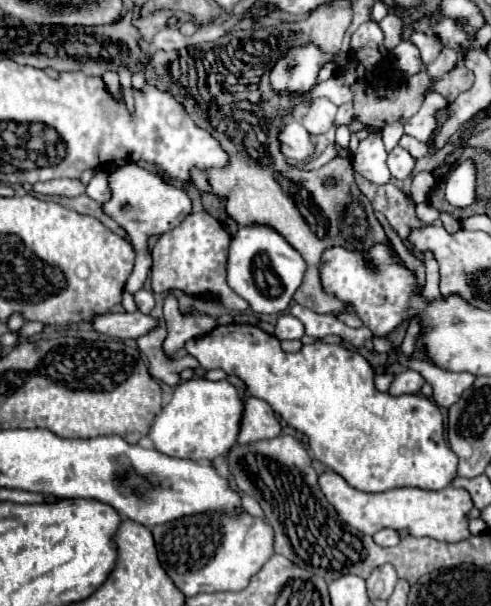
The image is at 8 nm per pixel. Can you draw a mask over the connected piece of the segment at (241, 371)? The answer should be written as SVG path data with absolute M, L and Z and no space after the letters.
M231 323L231 325L217 325L215 331L209 331L201 337L195 337L191 341L185 343L185 349L189 355L193 355L199 365L203 369L223 369L227 375L237 375L249 389L249 395L251 397L257 397L257 399L263 399L267 401L275 413L279 413L287 423L289 427L301 431L303 435L309 437L309 451L313 455L313 459L321 461L325 467L329 467L331 471L335 471L337 475L341 475L351 487L359 489L359 491L365 491L365 493L379 493L379 491L389 491L389 489L395 489L395 487L419 487L419 489L431 489L431 491L437 491L437 489L443 489L447 487L453 477L457 475L457 455L447 447L445 439L443 439L443 417L441 417L441 411L439 407L423 397L423 395L399 395L399 397L393 397L389 393L381 393L377 391L373 379L375 379L375 369L371 367L371 363L355 349L347 349L345 345L331 345L331 343L323 343L323 341L315 341L311 345L303 345L297 353L285 353L281 347L279 347L279 339L265 333L263 329L255 327L255 325L239 325L239 323Z

